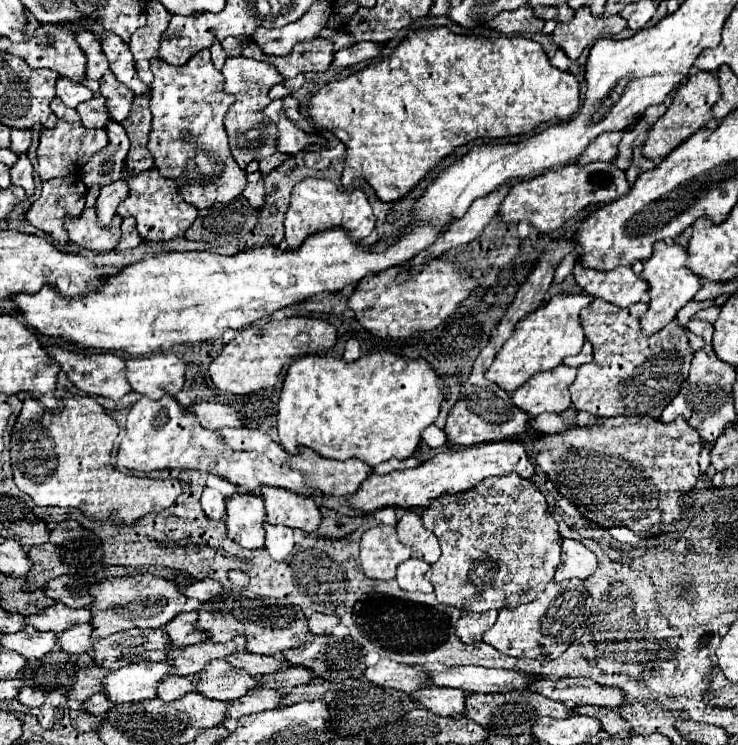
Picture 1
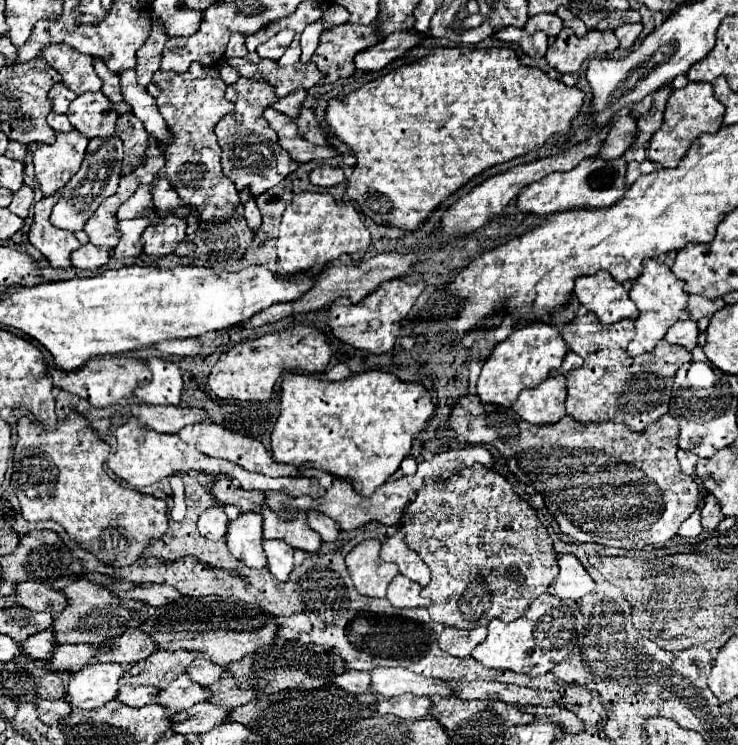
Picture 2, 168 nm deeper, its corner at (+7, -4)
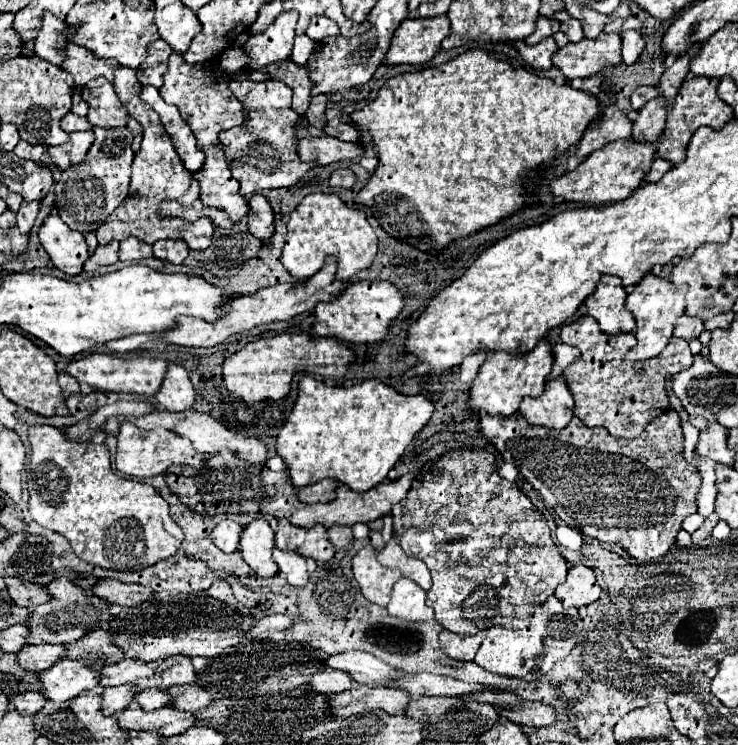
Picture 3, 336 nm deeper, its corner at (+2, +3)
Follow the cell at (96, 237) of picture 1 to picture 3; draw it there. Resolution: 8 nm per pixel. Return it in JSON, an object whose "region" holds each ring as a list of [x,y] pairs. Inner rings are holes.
{"region":[[[116,240],[108,242],[108,244],[104,244],[104,246],[98,244],[96,250],[94,250],[94,254],[88,256],[88,260],[86,260],[86,264],[84,264],[84,270],[86,270],[86,272],[94,272],[96,268],[106,266],[106,264],[114,264],[116,260],[118,260],[118,242],[116,242]]]}

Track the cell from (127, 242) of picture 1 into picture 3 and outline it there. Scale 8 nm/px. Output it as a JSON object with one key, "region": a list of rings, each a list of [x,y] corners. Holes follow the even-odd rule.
{"region":[[[126,238],[120,242],[120,250],[118,250],[120,260],[140,260],[140,258],[150,258],[152,256],[152,246],[138,240],[138,238]]]}

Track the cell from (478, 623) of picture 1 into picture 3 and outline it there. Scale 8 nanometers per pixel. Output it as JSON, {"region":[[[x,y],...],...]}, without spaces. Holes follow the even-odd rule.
{"region":[[[442,630],[442,632],[440,632],[440,646],[442,646],[442,650],[444,650],[448,656],[452,656],[452,658],[456,658],[456,660],[468,662],[468,660],[474,660],[476,650],[480,648],[484,636],[486,636],[484,630],[478,632],[478,634],[474,634],[474,636],[460,636],[460,634]]]}

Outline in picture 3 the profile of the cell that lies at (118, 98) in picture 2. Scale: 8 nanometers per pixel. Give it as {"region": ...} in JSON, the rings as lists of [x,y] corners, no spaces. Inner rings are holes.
{"region":[[[120,66],[114,72],[114,90],[120,96],[122,104],[128,108],[128,114],[134,116],[142,124],[144,140],[142,140],[142,148],[136,152],[134,162],[132,162],[132,182],[130,182],[128,198],[120,204],[120,208],[114,212],[114,216],[106,222],[104,228],[100,224],[100,228],[96,230],[98,242],[106,244],[110,240],[124,240],[128,236],[136,236],[148,244],[154,244],[156,240],[180,238],[192,250],[208,248],[212,244],[212,232],[214,232],[214,224],[210,218],[198,218],[198,222],[196,220],[188,222],[176,216],[164,218],[160,212],[156,212],[160,202],[164,200],[176,200],[180,204],[194,204],[194,200],[198,198],[198,184],[190,176],[190,172],[184,168],[170,136],[164,132],[160,124],[158,114],[140,100],[140,82],[136,78],[136,72],[132,68]]]}

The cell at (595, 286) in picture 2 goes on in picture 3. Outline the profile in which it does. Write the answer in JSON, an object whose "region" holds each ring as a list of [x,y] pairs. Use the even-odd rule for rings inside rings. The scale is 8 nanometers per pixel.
{"region":[[[604,274],[596,290],[584,300],[588,302],[588,314],[596,318],[600,330],[606,334],[634,332],[636,320],[626,308],[626,292],[618,276]]]}

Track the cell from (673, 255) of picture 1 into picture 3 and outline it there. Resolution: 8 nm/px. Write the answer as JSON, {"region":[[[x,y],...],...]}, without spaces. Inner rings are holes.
{"region":[[[648,272],[648,274],[640,280],[640,284],[636,284],[634,290],[628,294],[628,298],[626,298],[626,308],[628,308],[628,310],[634,314],[634,318],[636,318],[634,336],[636,336],[636,340],[638,340],[638,344],[626,354],[626,360],[638,362],[638,360],[654,358],[654,356],[658,356],[658,354],[666,348],[666,344],[668,344],[668,340],[670,340],[670,336],[672,336],[674,328],[676,328],[678,316],[680,316],[680,314],[684,312],[684,308],[686,308],[684,288],[674,286],[668,278],[660,278],[660,276],[654,276],[652,272]]]}

